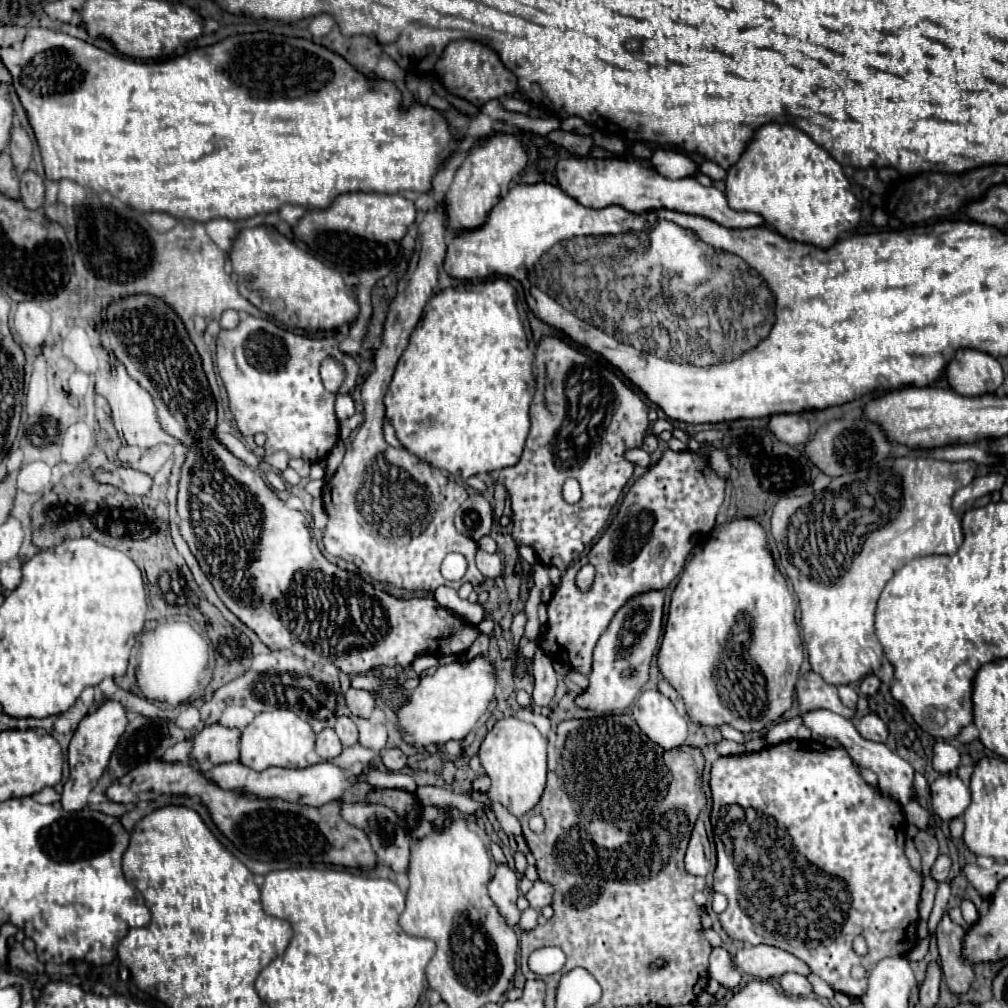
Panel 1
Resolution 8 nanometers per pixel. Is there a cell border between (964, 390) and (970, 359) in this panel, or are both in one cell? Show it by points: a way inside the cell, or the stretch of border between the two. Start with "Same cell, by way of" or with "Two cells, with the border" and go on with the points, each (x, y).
Same cell, by way of (968, 375)

